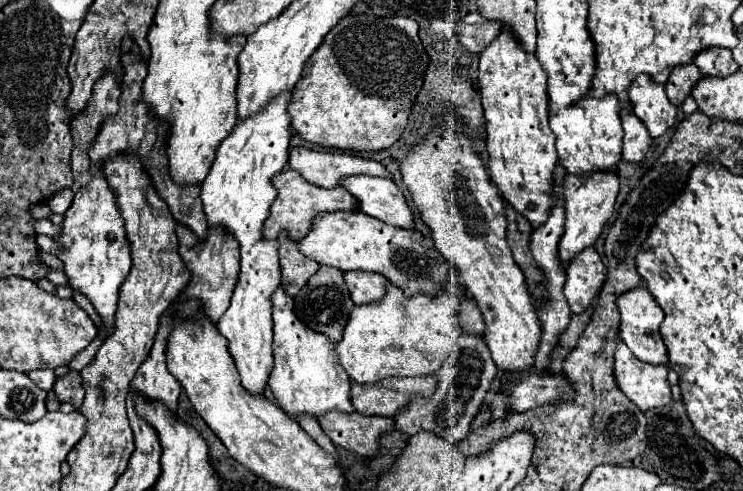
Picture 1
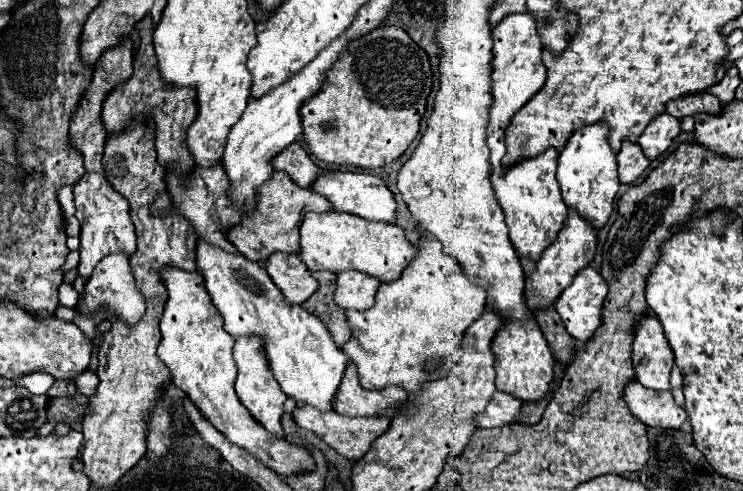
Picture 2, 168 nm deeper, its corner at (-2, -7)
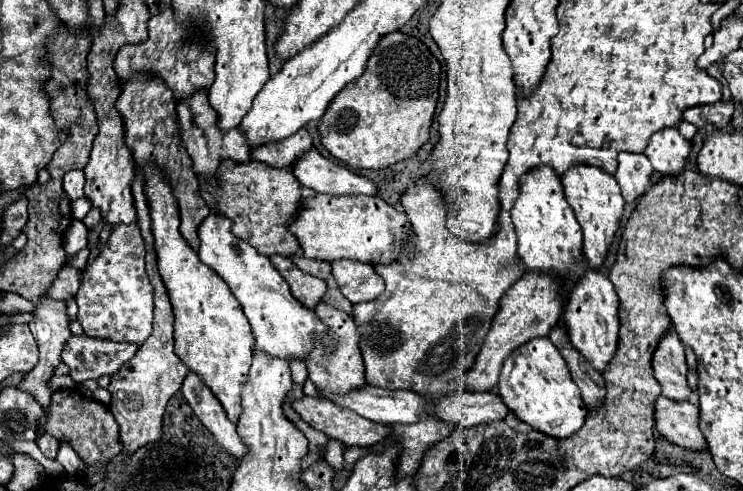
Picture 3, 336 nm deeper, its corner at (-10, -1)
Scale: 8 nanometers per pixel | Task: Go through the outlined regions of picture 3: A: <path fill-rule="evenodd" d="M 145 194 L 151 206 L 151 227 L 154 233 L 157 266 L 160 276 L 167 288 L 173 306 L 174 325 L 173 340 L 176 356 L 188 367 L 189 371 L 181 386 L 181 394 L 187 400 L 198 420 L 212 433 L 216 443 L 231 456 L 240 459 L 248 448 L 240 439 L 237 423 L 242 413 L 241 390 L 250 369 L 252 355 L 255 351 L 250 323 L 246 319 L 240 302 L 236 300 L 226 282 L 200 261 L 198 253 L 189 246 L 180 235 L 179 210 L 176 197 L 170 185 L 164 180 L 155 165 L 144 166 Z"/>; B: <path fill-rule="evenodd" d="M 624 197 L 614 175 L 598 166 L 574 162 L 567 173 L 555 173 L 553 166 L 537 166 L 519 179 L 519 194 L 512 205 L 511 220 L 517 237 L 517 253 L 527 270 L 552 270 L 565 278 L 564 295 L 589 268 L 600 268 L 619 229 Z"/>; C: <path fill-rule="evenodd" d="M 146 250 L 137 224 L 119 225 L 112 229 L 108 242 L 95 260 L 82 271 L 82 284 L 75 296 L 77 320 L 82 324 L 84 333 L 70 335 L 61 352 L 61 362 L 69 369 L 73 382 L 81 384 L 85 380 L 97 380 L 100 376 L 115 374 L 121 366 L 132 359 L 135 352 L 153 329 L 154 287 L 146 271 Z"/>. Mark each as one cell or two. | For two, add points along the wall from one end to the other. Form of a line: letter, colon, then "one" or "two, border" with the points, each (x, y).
A: two, border (189, 371), (192, 371), (206, 386), (223, 407), (225, 415), (236, 425)
B: two, border (562, 175), (560, 178), (563, 195), (579, 223), (582, 235), (581, 252), (587, 266)
C: two, border (84, 333), (114, 341), (132, 341), (138, 345)

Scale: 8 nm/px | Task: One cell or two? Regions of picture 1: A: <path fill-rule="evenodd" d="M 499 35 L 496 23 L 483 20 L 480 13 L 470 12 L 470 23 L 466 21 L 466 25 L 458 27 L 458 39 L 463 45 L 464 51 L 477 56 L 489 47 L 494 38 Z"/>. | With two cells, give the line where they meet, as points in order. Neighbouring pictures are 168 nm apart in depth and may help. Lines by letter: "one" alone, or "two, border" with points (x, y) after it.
A: one

